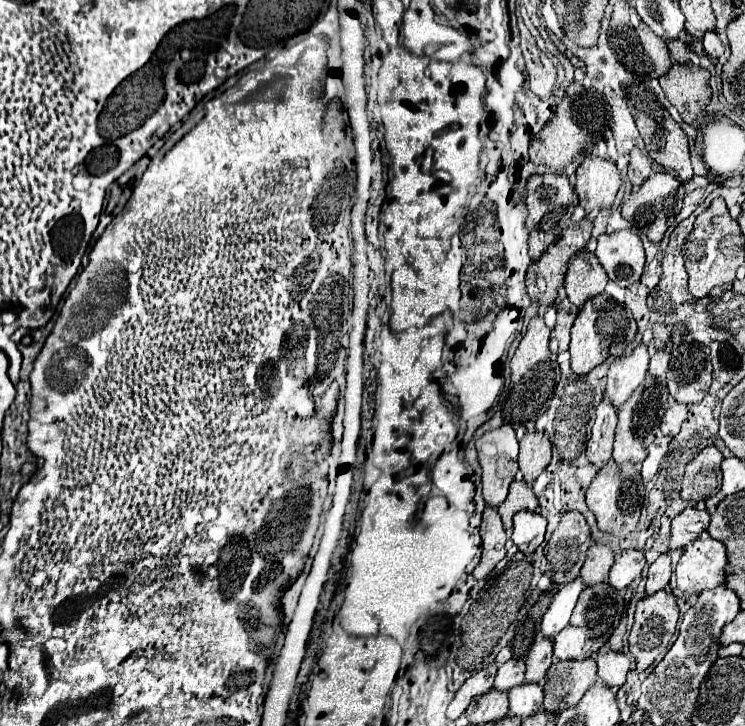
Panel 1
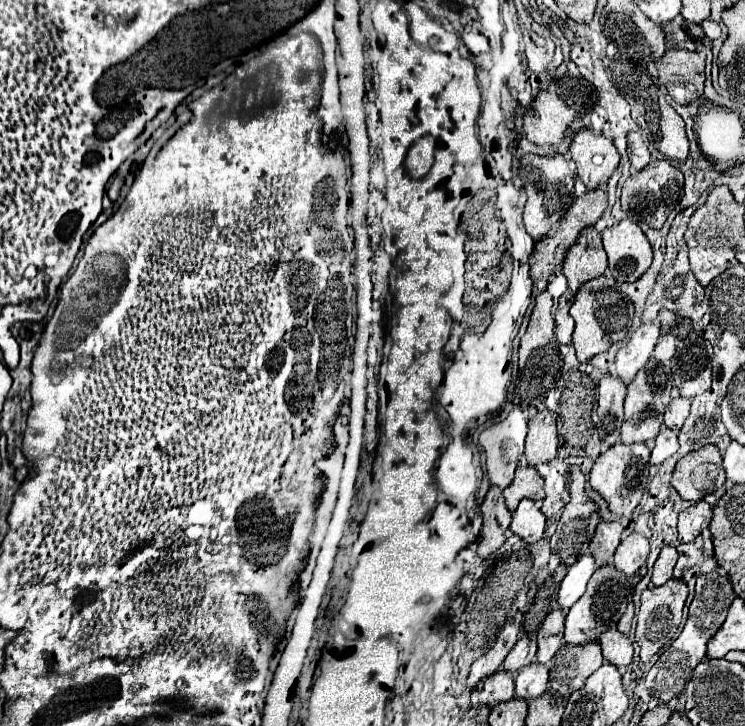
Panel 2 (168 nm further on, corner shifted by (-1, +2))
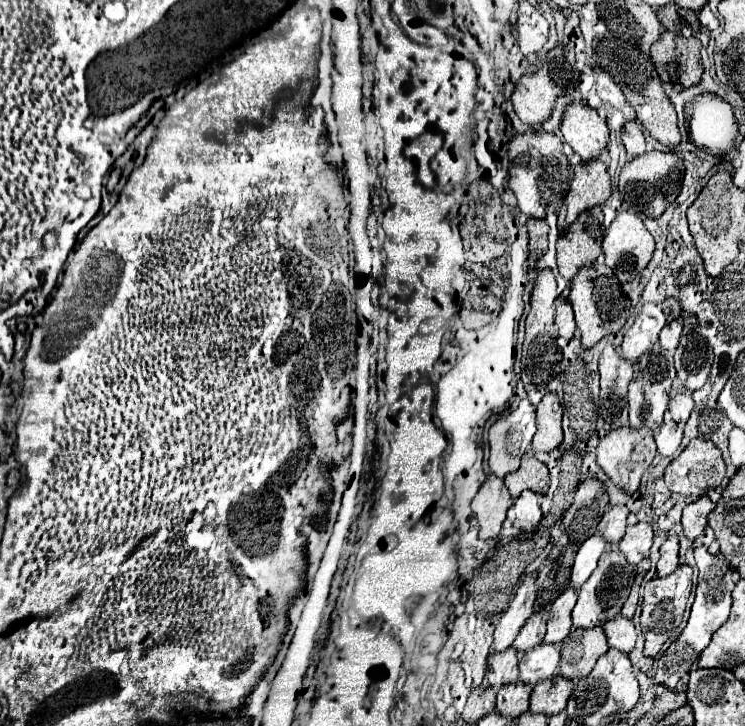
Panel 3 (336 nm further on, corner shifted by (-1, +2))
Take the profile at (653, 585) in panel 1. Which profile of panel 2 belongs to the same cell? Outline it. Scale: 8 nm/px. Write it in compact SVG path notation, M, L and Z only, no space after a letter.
M665 545L655 561L655 567L653 567L653 585L663 585L667 583L671 577L673 577L673 567L677 563L677 549L671 547L671 545Z

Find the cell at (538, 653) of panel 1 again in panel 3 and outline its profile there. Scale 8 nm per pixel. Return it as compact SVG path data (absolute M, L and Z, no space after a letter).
M565 589L551 605L549 621L547 621L547 635L543 643L547 645L559 645L569 635L571 629L571 611L575 607L577 593L575 589Z

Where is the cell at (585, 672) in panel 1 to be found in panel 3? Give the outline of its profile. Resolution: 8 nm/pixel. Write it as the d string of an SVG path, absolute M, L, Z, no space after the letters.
M593 627L591 631L571 631L561 643L559 675L571 681L589 675L605 651L609 651L609 647L601 627Z

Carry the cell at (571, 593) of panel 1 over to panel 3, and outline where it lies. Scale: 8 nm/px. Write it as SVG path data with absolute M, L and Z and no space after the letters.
M593 535L589 537L577 551L575 555L575 563L573 563L573 569L571 569L571 583L569 587L573 589L579 589L587 579L589 575L593 573L593 569L597 567L597 561L601 557L605 549L605 541L601 535Z

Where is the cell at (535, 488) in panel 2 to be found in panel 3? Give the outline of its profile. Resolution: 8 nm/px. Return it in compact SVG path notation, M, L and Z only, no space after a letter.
M523 457L521 467L505 477L505 487L513 499L517 499L525 489L545 495L549 489L549 471L545 463L537 461L535 457Z

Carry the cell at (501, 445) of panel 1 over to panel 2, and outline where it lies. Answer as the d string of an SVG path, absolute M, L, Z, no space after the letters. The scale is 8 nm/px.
M515 407L505 421L495 423L481 431L479 443L487 455L487 473L491 485L505 489L513 481L515 467L523 455L523 443L527 435L527 419L523 411Z

